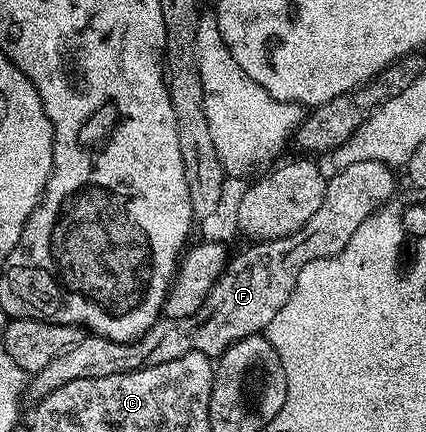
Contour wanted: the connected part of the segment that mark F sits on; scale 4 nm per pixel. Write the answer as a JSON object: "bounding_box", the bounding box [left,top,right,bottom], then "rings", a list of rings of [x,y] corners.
{"bounding_box":[26,160,396,404],"rings":[[[362,160],[349,166],[341,166],[335,171],[336,175],[328,178],[328,187],[322,196],[322,204],[318,204],[318,212],[302,224],[294,232],[290,232],[281,238],[272,238],[269,242],[256,242],[248,244],[248,247],[240,255],[229,261],[225,271],[215,284],[210,288],[204,302],[190,316],[181,318],[165,318],[160,316],[155,324],[146,333],[133,339],[132,342],[119,342],[103,338],[101,334],[89,333],[78,344],[66,348],[62,353],[54,356],[44,368],[31,375],[26,386],[26,398],[29,403],[35,404],[50,392],[62,388],[62,384],[70,384],[70,380],[98,380],[98,376],[118,376],[126,372],[141,370],[154,364],[166,364],[166,360],[178,360],[178,356],[186,356],[186,352],[202,352],[209,356],[219,356],[224,353],[227,346],[233,346],[238,340],[252,338],[259,332],[267,331],[270,320],[274,318],[290,300],[294,292],[296,278],[302,272],[302,268],[319,258],[332,258],[346,246],[350,236],[358,230],[358,224],[365,222],[375,210],[380,209],[389,201],[388,198],[395,188],[396,182],[392,179],[393,167],[385,162],[374,160]]]}

